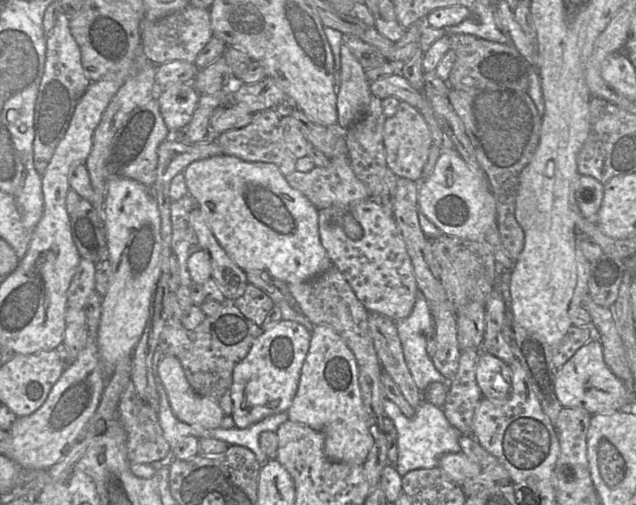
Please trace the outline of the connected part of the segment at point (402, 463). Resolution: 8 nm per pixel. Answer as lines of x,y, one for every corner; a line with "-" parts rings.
384,398
382,403
385,414
396,428
398,456
393,465
401,476
415,469
438,467
444,454
460,451
459,440
462,435
448,422
442,407
423,401
412,417
406,417
392,401

